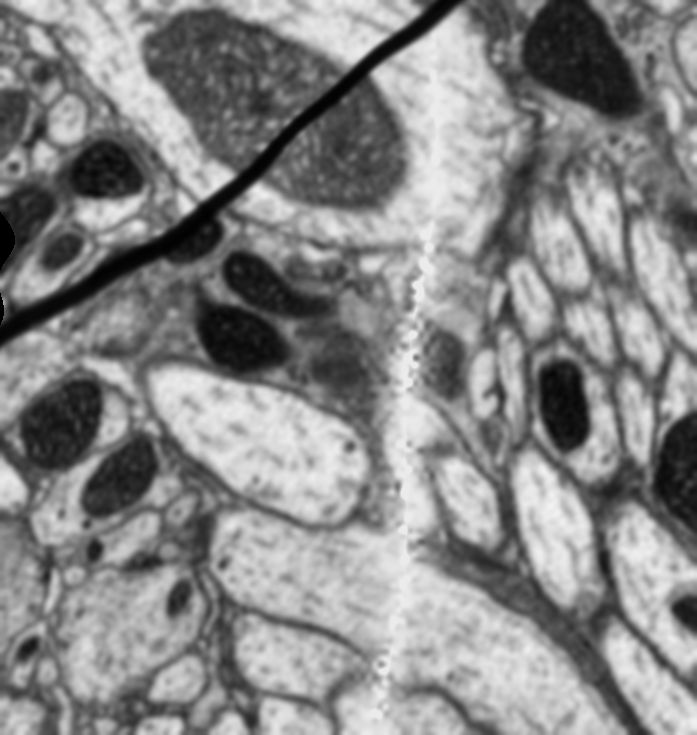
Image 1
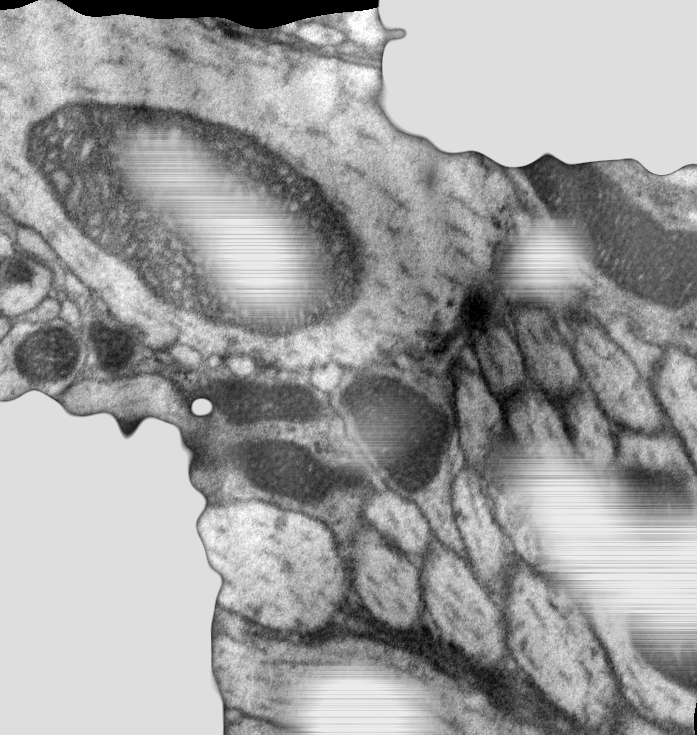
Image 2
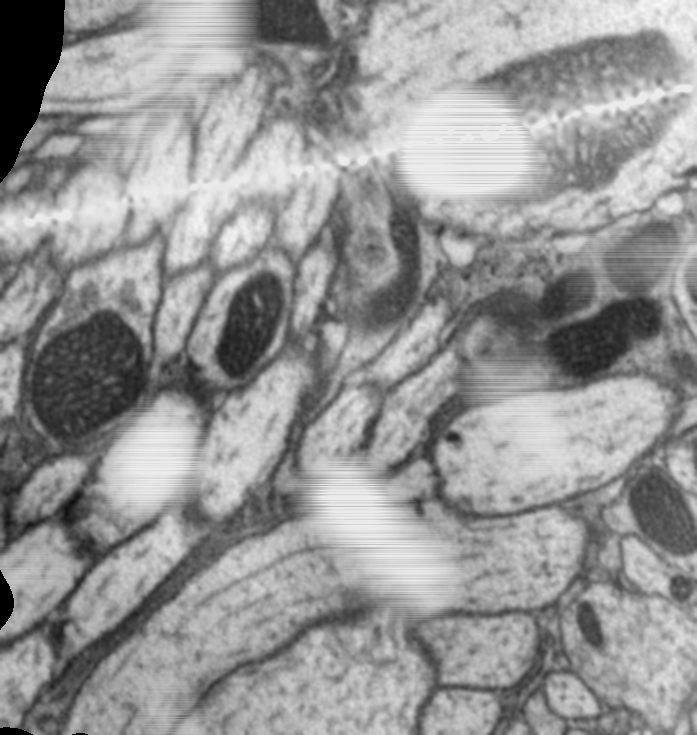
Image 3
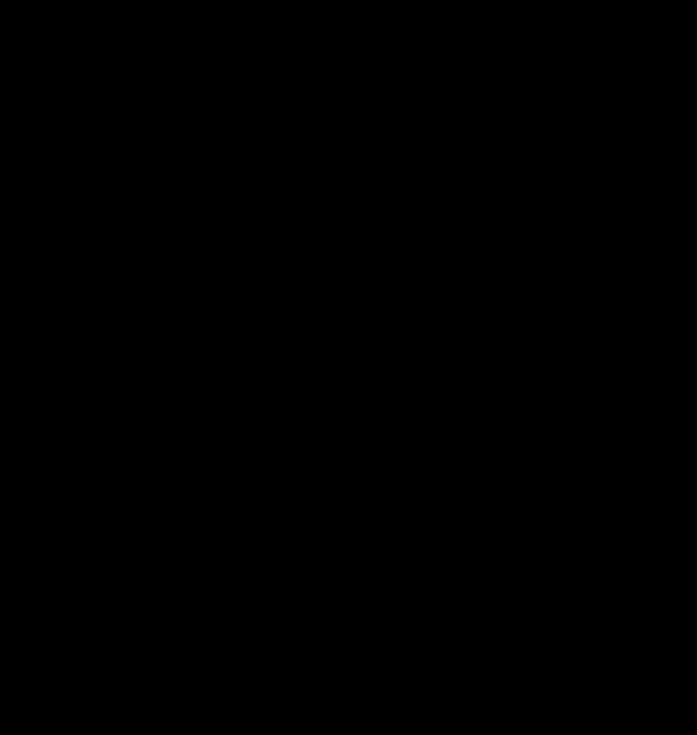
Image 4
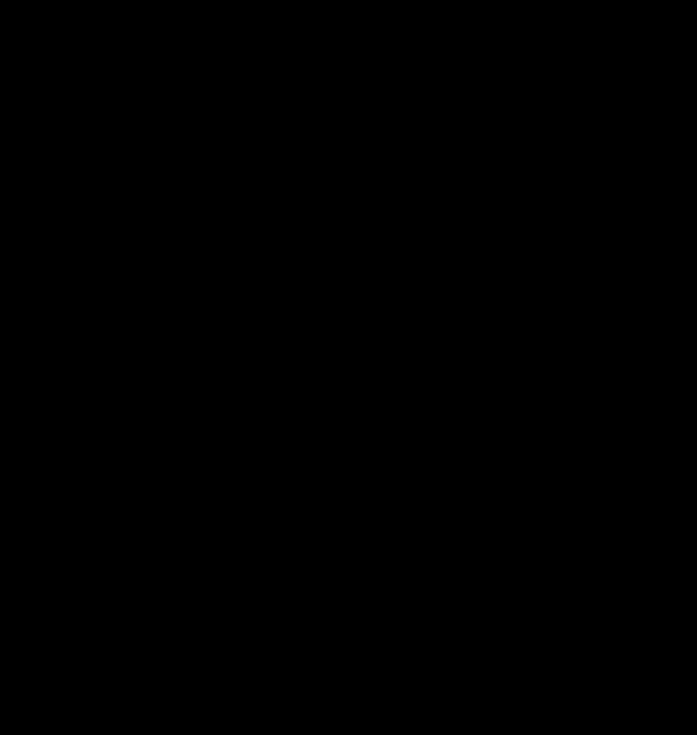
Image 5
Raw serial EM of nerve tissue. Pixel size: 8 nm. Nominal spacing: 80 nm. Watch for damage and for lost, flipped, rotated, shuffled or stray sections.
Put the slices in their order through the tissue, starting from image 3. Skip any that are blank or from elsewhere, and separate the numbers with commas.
3, 1, 2

